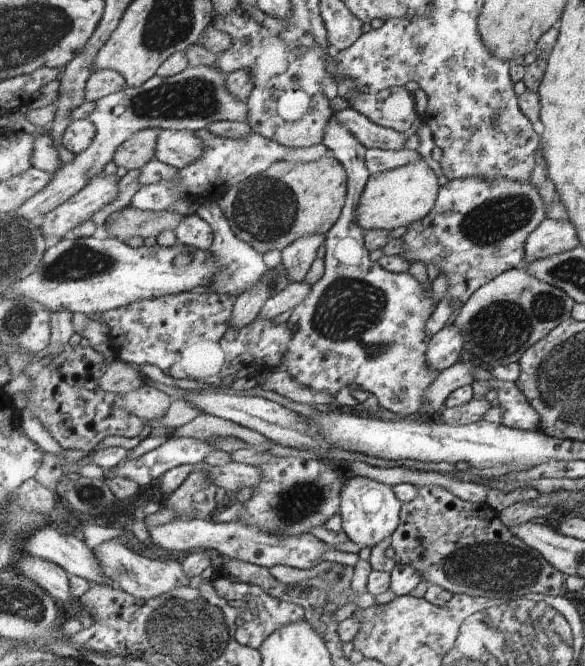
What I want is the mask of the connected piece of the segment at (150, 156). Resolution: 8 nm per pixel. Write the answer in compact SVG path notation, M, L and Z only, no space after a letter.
M146 129L137 132L129 141L118 147L113 162L127 172L141 171L156 157L156 145L161 130Z

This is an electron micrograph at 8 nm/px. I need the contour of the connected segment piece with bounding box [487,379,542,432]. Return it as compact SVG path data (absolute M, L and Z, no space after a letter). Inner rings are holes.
M491 379L487 384L493 388L491 390L495 391L490 396L498 400L502 412L502 423L505 426L525 430L525 432L541 430L541 414L533 408L524 392L519 390L516 381Z

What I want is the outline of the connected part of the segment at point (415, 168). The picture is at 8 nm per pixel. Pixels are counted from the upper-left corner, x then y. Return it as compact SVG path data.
M423 159L408 166L373 174L370 176L358 207L360 226L365 232L376 229L390 231L399 227L408 228L432 214L436 208L441 188L436 170L433 170Z

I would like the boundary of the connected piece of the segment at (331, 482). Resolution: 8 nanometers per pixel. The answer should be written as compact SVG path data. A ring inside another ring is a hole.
M273 456L268 461L257 465L262 473L262 482L253 487L253 496L243 503L235 520L241 520L248 526L256 527L279 538L300 536L310 533L313 528L322 526L331 520L335 514L341 515L341 494L345 480L329 468L321 459L303 458L303 456Z

